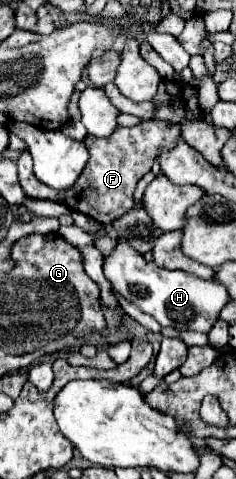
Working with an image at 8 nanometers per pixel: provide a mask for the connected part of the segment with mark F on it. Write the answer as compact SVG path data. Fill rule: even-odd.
M143 120L131 128L117 126L117 130L107 138L85 136L83 142L89 148L89 162L87 162L83 174L79 176L79 180L63 194L55 194L53 190L49 190L45 184L41 184L35 178L31 154L25 150L25 152L21 152L21 156L17 160L19 184L27 198L63 202L71 210L83 212L83 214L95 218L97 222L101 222L103 226L109 226L115 218L119 218L133 206L135 184L139 182L139 178L143 178L151 170L159 148L171 148L173 142L177 142L179 134L181 134L179 124L161 122L161 120Z

